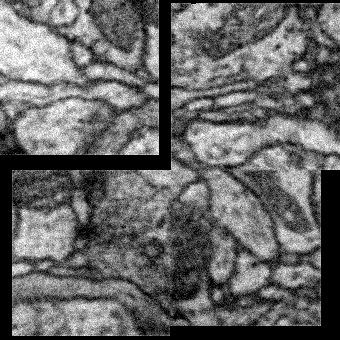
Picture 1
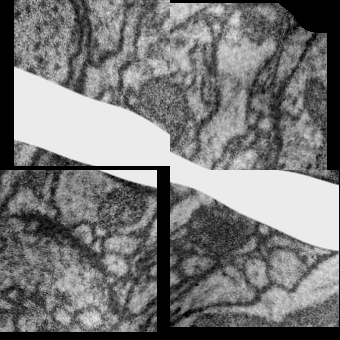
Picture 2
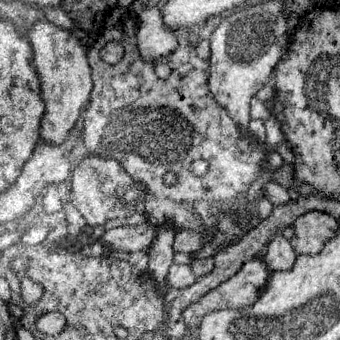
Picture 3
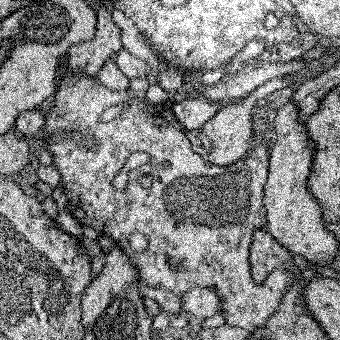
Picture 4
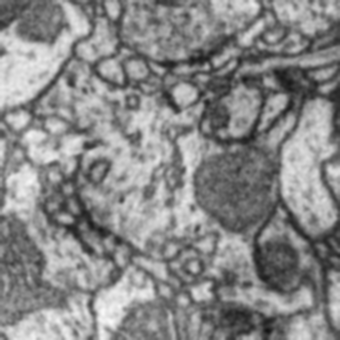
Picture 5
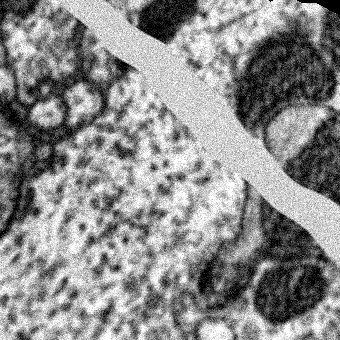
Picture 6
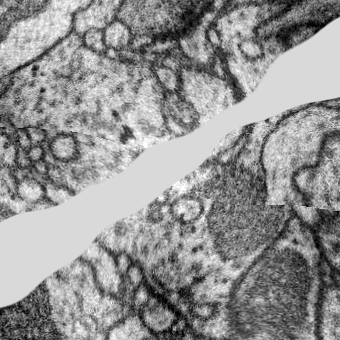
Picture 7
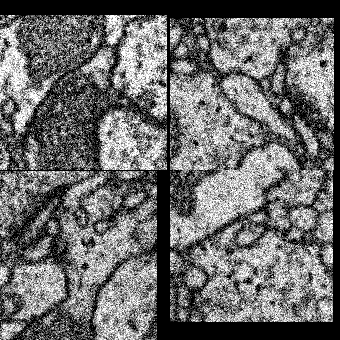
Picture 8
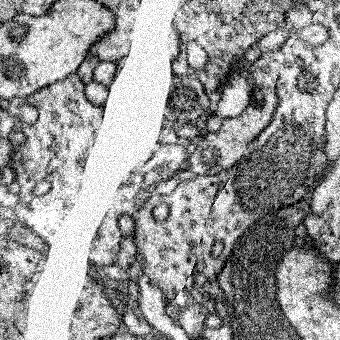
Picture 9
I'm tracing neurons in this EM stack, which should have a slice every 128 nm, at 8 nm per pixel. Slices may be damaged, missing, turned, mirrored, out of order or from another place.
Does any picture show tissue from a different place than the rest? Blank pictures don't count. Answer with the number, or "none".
6

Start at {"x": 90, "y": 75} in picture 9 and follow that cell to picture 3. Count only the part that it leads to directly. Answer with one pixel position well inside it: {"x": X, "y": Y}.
{"x": 201, "y": 266}

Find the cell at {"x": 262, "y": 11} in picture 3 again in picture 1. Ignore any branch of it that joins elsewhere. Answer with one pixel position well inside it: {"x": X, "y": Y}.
{"x": 216, "y": 145}

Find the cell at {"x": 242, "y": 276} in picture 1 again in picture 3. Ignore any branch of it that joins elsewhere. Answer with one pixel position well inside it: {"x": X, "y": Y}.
{"x": 179, "y": 275}

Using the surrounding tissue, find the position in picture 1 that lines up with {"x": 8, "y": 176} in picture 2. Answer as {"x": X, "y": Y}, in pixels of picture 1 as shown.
{"x": 74, "y": 294}

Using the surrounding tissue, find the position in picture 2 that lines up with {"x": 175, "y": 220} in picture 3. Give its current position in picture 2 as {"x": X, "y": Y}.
{"x": 149, "y": 237}

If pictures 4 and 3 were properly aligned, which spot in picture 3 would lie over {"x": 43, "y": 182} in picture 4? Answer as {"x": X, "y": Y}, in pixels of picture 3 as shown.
{"x": 292, "y": 192}

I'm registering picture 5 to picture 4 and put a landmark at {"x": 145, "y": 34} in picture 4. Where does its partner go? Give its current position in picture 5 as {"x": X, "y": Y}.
{"x": 134, "y": 40}

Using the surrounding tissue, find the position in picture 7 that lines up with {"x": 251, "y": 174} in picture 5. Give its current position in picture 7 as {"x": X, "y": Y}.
{"x": 238, "y": 197}

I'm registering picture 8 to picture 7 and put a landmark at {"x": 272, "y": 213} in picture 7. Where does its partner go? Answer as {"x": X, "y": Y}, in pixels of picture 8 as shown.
{"x": 74, "y": 42}

